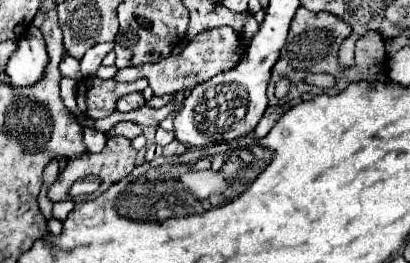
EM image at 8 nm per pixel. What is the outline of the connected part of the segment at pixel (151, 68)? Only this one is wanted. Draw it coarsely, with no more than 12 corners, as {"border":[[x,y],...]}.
{"border":[[206,30],[178,56],[120,68],[118,82],[146,78],[156,96],[190,90],[234,68],[238,36]]}

